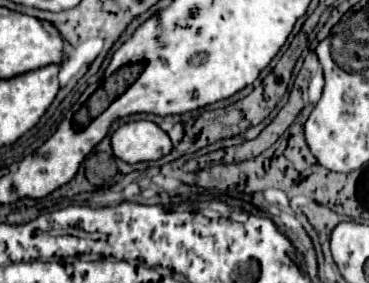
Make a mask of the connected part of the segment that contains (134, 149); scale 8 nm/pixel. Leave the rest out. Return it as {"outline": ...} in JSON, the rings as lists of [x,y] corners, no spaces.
{"outline":[[[134,120],[122,124],[112,134],[110,144],[114,154],[128,164],[158,160],[172,150],[168,134],[150,120]]]}

